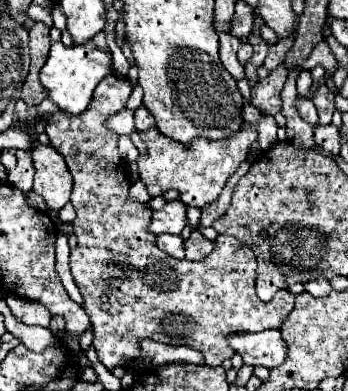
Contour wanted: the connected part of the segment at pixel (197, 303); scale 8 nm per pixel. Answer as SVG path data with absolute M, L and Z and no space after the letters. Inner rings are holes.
M110 71L110 75L104 77L104 81L100 81L100 85L94 89L94 97L84 113L68 115L58 111L46 117L50 119L46 125L50 143L66 159L66 165L74 177L74 189L70 201L76 209L74 235L78 237L78 247L72 249L70 253L70 269L84 297L84 311L92 321L94 329L92 347L96 349L98 359L104 363L104 367L112 371L118 365L128 365L136 361L140 357L140 341L146 337L174 347L192 341L192 349L204 353L206 365L216 367L222 365L224 359L232 357L232 347L226 341L228 333L264 331L272 327L278 329L284 317L288 317L288 313L294 307L294 293L282 289L278 291L278 295L272 297L272 301L268 303L260 301L254 289L256 257L252 249L248 249L248 245L228 235L218 235L218 239L214 241L214 251L204 261L174 259L158 249L154 235L148 231L152 209L148 207L148 203L130 199L132 181L126 173L127 164L118 151L118 135L108 131L104 125L108 115L126 107L130 93L132 93L130 81L118 79Z

